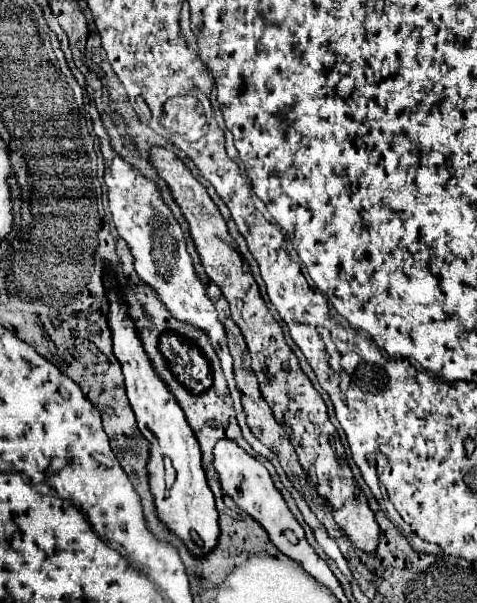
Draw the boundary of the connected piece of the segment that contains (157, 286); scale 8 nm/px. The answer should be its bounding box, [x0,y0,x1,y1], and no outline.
[91,113,279,471]

